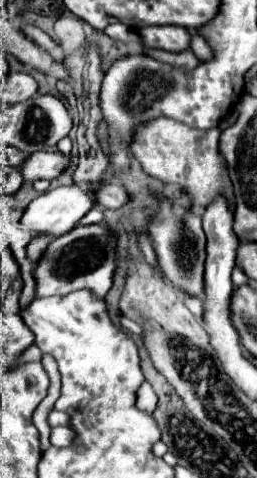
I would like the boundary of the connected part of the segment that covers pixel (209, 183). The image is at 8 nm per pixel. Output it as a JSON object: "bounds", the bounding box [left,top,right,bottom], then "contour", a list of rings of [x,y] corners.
{"bounds":[131,117,233,207],"contour":[[[157,117],[135,129],[131,137],[131,153],[141,163],[145,173],[149,173],[151,177],[163,183],[181,185],[195,199],[197,205],[205,207],[209,203],[209,197],[213,197],[213,193],[217,193],[221,185],[225,185],[225,189],[229,189],[229,197],[233,197],[231,181],[227,179],[225,161],[217,147],[219,135],[221,131],[217,127],[193,129],[169,117]]]}

